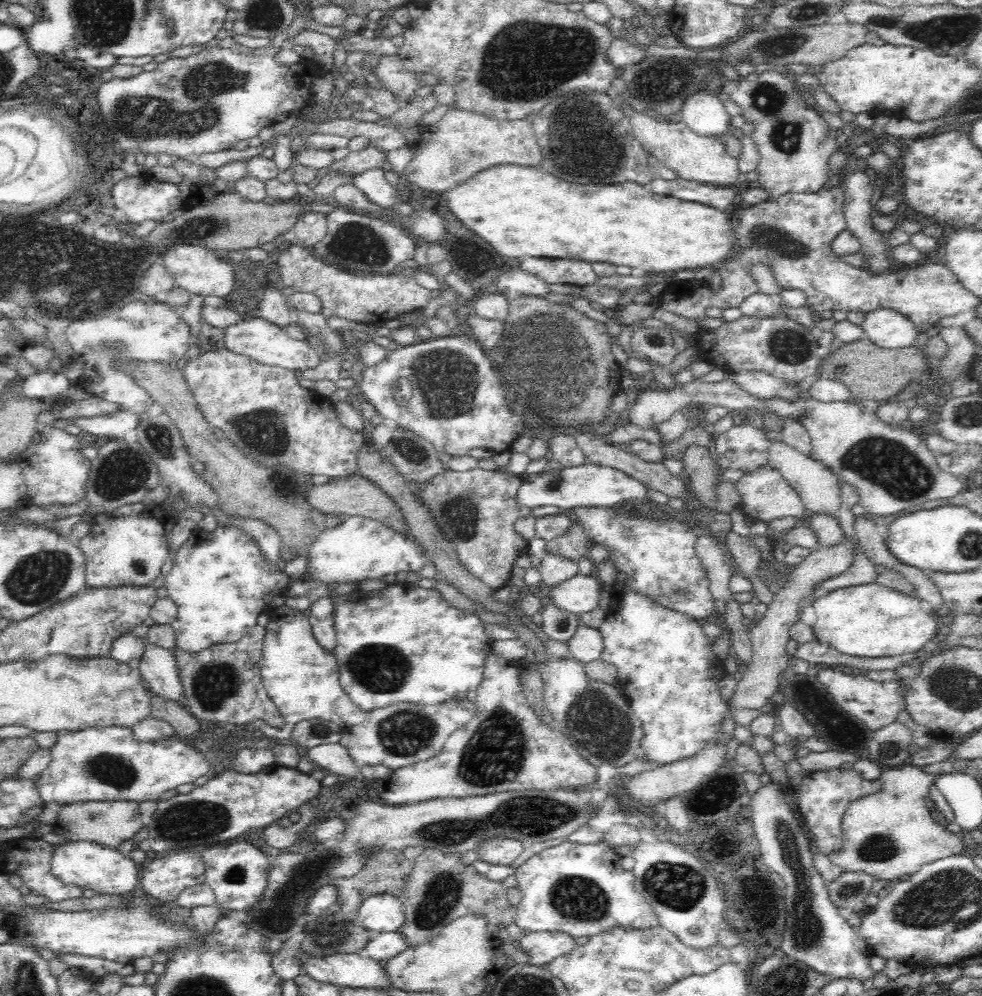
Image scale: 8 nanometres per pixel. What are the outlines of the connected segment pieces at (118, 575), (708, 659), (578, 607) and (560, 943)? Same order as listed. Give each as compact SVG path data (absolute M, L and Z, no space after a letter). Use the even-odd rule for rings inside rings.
M136 502L134 505L120 506L114 512L98 514L93 522L90 534L78 540L86 559L86 584L92 588L107 589L117 586L146 586L156 580L160 574L160 568L164 562L170 559L168 552L168 536L176 524L174 515L163 510L160 505L142 504Z
M621 575L616 579L616 582L609 590L611 593L611 599L609 607L606 609L607 615L603 621L603 624L597 628L600 634L603 636L603 651L601 652L601 659L613 664L617 670L617 687L620 690L624 690L626 694L626 700L630 702L632 706L632 712L634 716L642 723L644 729L644 738L642 738L641 750L648 759L658 762L661 765L672 764L673 762L693 757L697 755L718 733L721 720L727 713L727 701L725 701L718 692L718 681L723 677L725 670L724 661L716 658L710 652L709 639L704 635L702 625L697 620L688 618L685 614L680 614L676 610L670 610L664 608L655 602L652 602L645 596L634 592L630 588L630 579L627 576Z
M576 573L554 585L546 598L549 598L549 602L557 606L558 610L581 615L598 607L599 582L594 574Z
M560 932L526 935L517 945L530 957L530 962L534 966L549 965L556 958L571 954L576 948L575 940Z

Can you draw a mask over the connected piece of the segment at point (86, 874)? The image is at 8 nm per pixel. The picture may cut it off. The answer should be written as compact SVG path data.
M67 840L64 843L52 844L51 854L51 874L66 885L78 886L80 889L94 890L96 895L110 894L131 894L139 884L137 863L129 856L122 855L117 850L106 848L105 846L85 841L85 840Z

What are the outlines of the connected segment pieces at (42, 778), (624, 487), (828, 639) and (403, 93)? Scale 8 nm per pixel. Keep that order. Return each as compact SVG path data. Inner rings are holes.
M119 726L66 732L49 749L50 762L34 781L44 804L154 802L164 792L198 780L209 768L200 751L176 736L162 742L138 742L133 731Z
M587 462L580 467L564 468L560 471L546 470L531 478L524 478L518 501L529 509L537 506L556 506L569 513L575 506L616 507L620 504L629 505L631 500L650 501L649 486L631 477L629 474L610 466L594 465Z
M878 583L838 588L813 602L816 620L814 628L821 632L821 640L838 652L850 657L880 658L916 652L937 631L937 619L920 607L916 596L900 594Z
M397 55L382 58L375 71L376 77L381 77L384 82L382 88L407 101L412 99L414 91L419 88L414 78L416 74L406 72Z

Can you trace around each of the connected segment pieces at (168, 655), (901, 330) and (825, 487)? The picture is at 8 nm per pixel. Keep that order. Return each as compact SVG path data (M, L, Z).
M146 644L140 671L153 696L177 702L184 698L184 686L178 673L174 650Z
M886 309L866 313L859 325L863 330L864 338L884 350L916 345L921 331L905 316Z
M778 439L767 442L769 468L778 471L778 474L794 489L800 502L806 510L813 513L828 513L835 515L841 504L838 483L840 479L812 457L802 455L794 447Z

